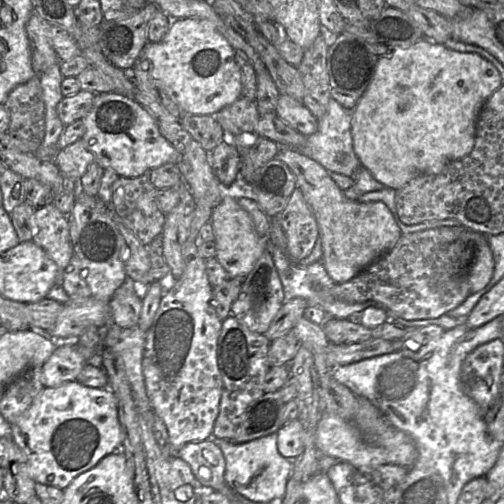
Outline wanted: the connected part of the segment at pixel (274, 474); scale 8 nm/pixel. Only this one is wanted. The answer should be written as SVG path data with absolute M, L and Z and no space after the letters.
M273 433L248 443L236 444L212 437L226 462L225 482L234 492L257 503L269 503L283 498L292 473L293 462L280 455L277 438L277 433Z

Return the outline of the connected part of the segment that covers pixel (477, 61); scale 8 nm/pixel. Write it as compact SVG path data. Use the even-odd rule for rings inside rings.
M425 37L408 47L399 47L387 55L379 56L373 78L352 111L351 134L353 148L361 166L365 167L385 187L394 190L402 188L418 175L437 175L441 173L449 163L464 158L472 152L476 142L480 113L490 96L501 86L502 78L499 71L481 55L454 51L443 44L433 43Z

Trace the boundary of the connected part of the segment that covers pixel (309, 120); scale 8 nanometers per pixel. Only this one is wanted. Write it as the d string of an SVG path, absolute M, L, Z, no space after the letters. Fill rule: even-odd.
M281 94L276 106L277 116L304 136L315 133L318 119L303 104L288 95Z

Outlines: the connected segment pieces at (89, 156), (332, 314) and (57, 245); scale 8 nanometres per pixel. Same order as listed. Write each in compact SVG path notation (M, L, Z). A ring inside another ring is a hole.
M82 139L60 150L54 160L62 174L79 179L93 162L95 156L86 148Z
M267 242L267 249L273 256L280 281L283 286L285 302L294 298L303 298L308 306L318 306L326 313L326 319L349 319L361 306L351 305L338 300L331 295L333 280L327 276L322 259L317 265L308 265L293 274L289 268L289 257L284 255L279 248Z
M53 204L35 209L32 242L46 251L57 265L57 283L62 284L62 274L74 254L70 238L68 215L61 213Z

